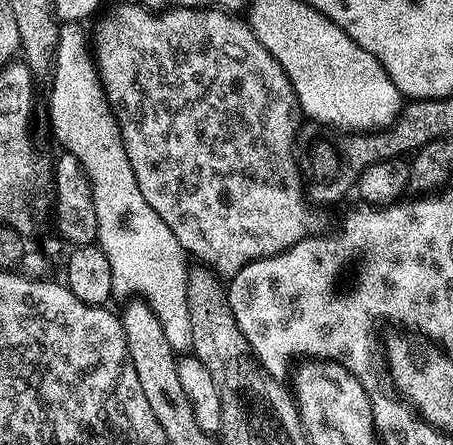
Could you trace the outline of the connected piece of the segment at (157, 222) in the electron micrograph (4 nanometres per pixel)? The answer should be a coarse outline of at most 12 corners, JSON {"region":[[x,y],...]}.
{"region":[[70,25],[70,152],[92,186],[115,293],[190,338],[188,254],[144,202]]}

